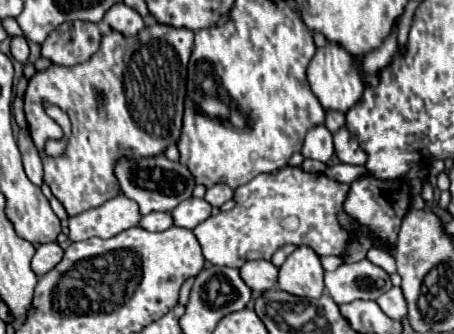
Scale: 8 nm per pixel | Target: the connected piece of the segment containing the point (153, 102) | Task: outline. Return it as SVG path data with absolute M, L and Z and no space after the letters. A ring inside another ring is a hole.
M160 24L156 58L146 58L146 64L140 66L130 64L136 62L134 52L142 48L140 38L128 38L112 30L104 34L100 50L90 60L72 68L52 64L30 78L24 95L28 130L44 160L44 182L70 216L76 216L88 208L96 208L120 194L116 176L112 172L118 158L156 156L162 154L166 146L176 144L182 128L186 66L192 44L192 30ZM42 100L62 108L72 122L68 148L60 158L48 158L44 154L46 140L60 138L62 128L44 112Z

